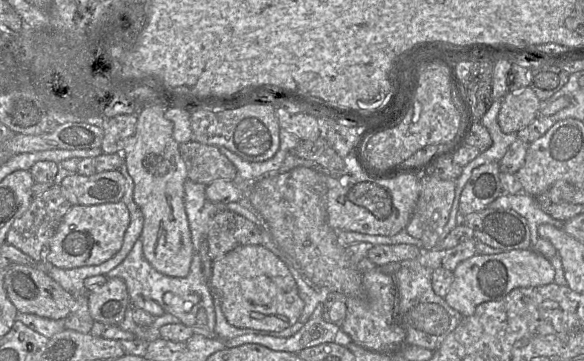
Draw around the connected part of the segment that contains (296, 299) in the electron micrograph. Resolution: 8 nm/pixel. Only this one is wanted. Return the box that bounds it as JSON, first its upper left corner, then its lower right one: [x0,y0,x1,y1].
[209,245,304,331]

